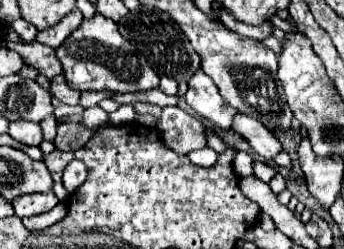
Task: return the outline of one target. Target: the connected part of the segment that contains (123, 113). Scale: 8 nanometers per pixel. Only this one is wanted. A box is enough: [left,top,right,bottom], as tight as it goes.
[108,106,136,126]

